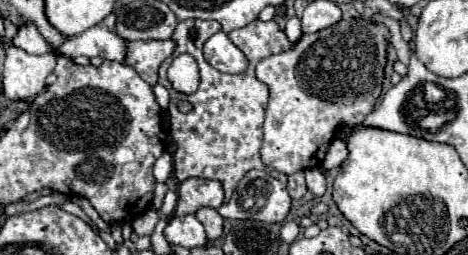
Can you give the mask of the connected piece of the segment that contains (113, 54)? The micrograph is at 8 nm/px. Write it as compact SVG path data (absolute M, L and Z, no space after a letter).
M92 26L80 36L74 36L60 46L60 52L64 52L64 56L68 58L84 54L90 58L100 56L104 60L114 60L122 64L126 60L126 50L128 50L126 42L120 36L116 36L112 30L102 26Z

